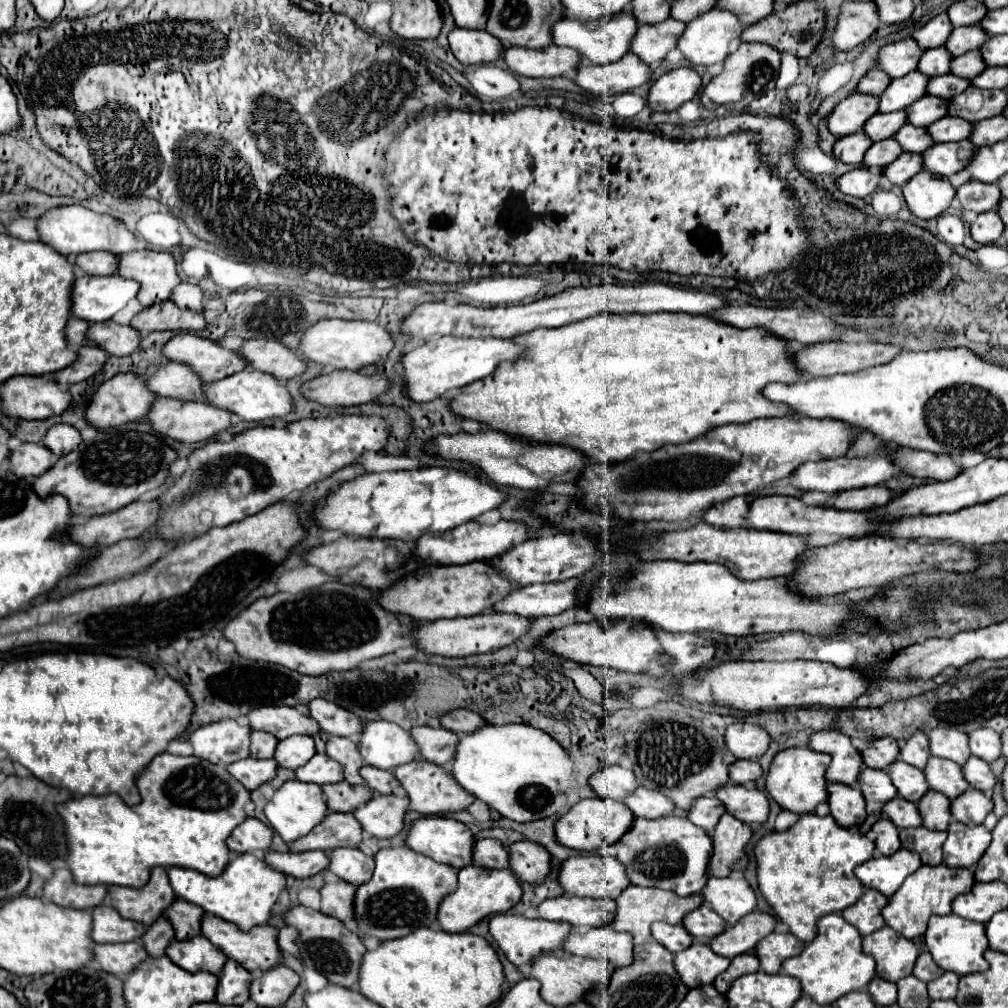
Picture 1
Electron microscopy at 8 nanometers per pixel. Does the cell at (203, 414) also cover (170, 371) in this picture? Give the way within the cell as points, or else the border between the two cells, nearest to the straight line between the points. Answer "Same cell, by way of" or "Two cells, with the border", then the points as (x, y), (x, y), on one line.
Two cells, with the border (157, 398), (171, 398), (171, 400), (180, 400), (187, 402), (204, 402)

